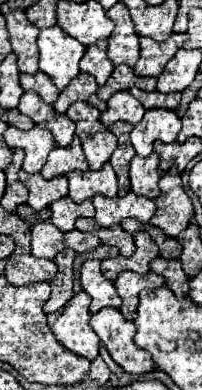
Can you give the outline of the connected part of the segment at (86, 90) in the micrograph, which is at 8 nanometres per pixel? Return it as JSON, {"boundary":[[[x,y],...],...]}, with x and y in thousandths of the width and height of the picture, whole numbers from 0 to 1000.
{"boundary":[[[391,190],[381,200],[361,200],[361,205],[342,210],[342,221],[322,221],[322,226],[302,231],[302,241],[292,241],[282,262],[262,267],[262,277],[272,277],[292,292],[322,292],[332,277],[342,277],[342,267],[361,267],[361,262],[381,262],[381,256],[411,256],[411,262],[450,262],[460,272],[480,272],[490,282],[510,282],[500,267],[490,267],[490,256],[470,251],[480,226],[490,226],[490,221],[480,221],[480,210],[470,210],[470,200],[460,200],[450,190]]]}

